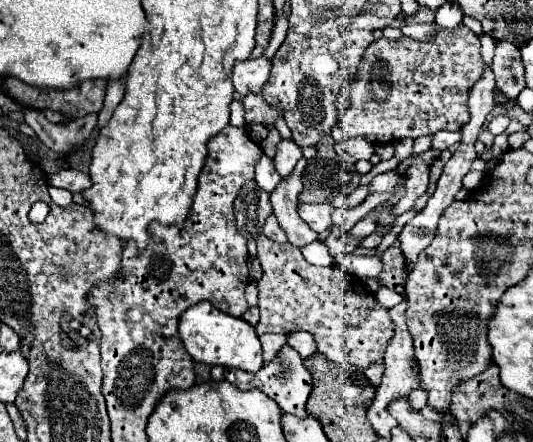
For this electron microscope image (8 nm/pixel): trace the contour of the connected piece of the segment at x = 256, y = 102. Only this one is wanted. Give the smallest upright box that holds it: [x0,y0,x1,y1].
[242,95,282,127]

